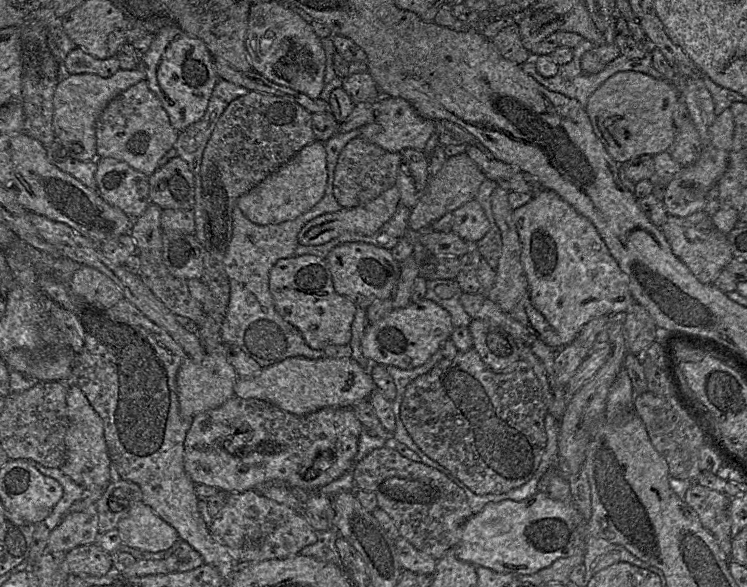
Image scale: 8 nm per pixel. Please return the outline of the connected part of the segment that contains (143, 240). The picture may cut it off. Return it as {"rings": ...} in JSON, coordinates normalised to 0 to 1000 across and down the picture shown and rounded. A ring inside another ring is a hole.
{"rings":[[[201,346],[189,368],[179,371],[173,399],[181,411],[183,426],[216,426],[216,363],[217,356],[212,349]]]}

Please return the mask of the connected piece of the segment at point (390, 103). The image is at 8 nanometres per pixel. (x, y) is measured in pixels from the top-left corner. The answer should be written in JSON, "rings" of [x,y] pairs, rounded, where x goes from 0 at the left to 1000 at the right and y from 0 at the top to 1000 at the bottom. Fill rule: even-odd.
{"rings":[[[511,164],[502,175],[499,208],[482,220],[482,233],[519,259],[537,261],[542,254],[568,257],[573,239],[584,225],[584,206],[566,201],[552,177],[537,165]]]}

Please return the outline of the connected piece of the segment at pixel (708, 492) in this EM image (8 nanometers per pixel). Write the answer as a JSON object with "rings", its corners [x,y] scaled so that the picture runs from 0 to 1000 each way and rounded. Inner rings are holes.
{"rings":[[[932,821],[918,836],[916,855],[934,877],[940,896],[952,905],[965,874],[975,869],[979,848]]]}

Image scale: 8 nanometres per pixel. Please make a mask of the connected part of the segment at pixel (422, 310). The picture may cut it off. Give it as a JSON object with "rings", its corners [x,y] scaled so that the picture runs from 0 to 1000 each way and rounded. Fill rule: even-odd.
{"rings":[[[566,508],[544,523],[526,526],[506,547],[494,550],[485,572],[483,598],[499,618],[539,630],[554,629],[589,595],[606,560],[601,533],[582,514]]]}

